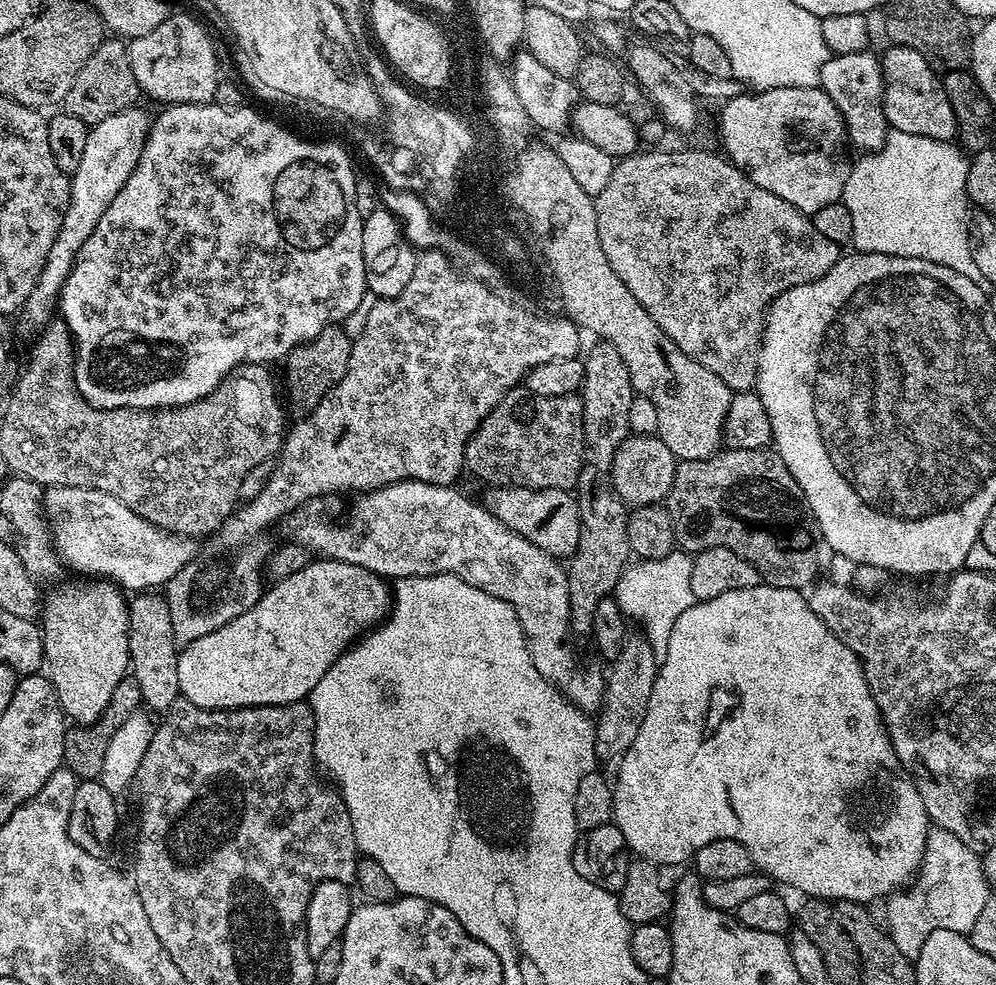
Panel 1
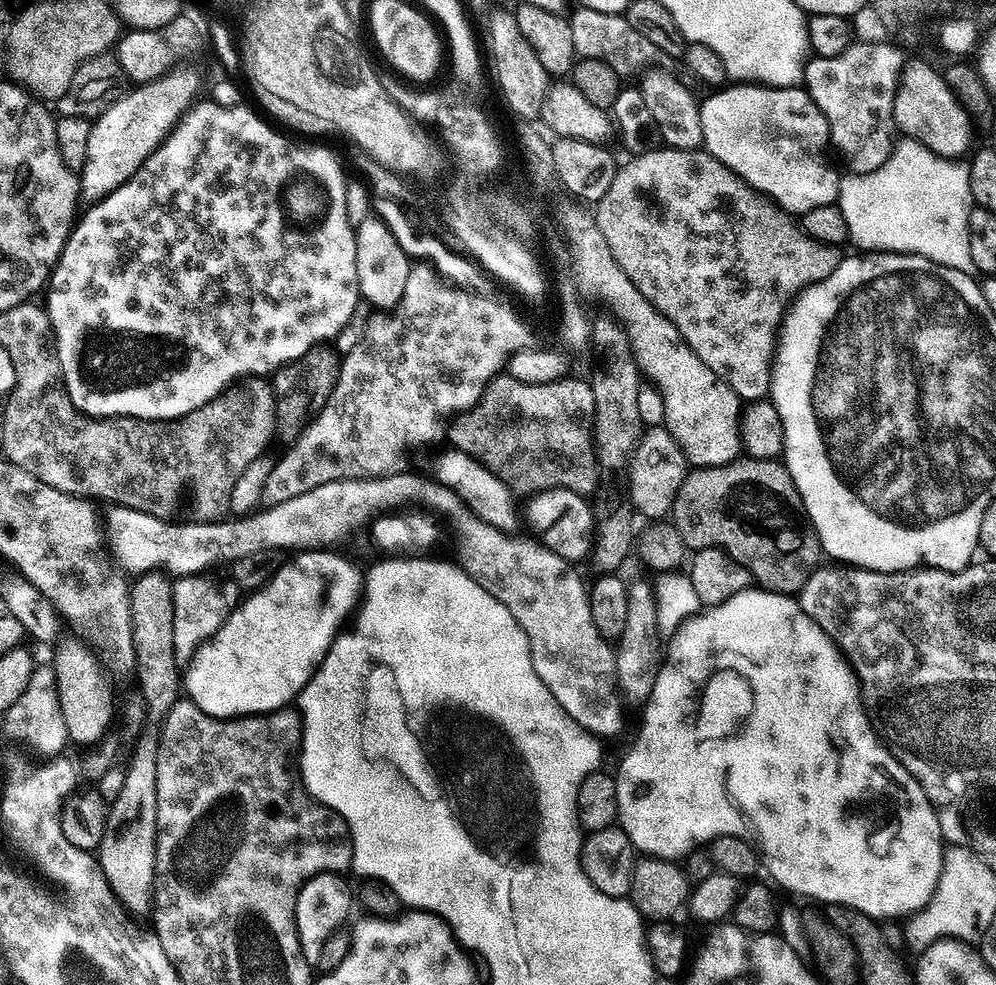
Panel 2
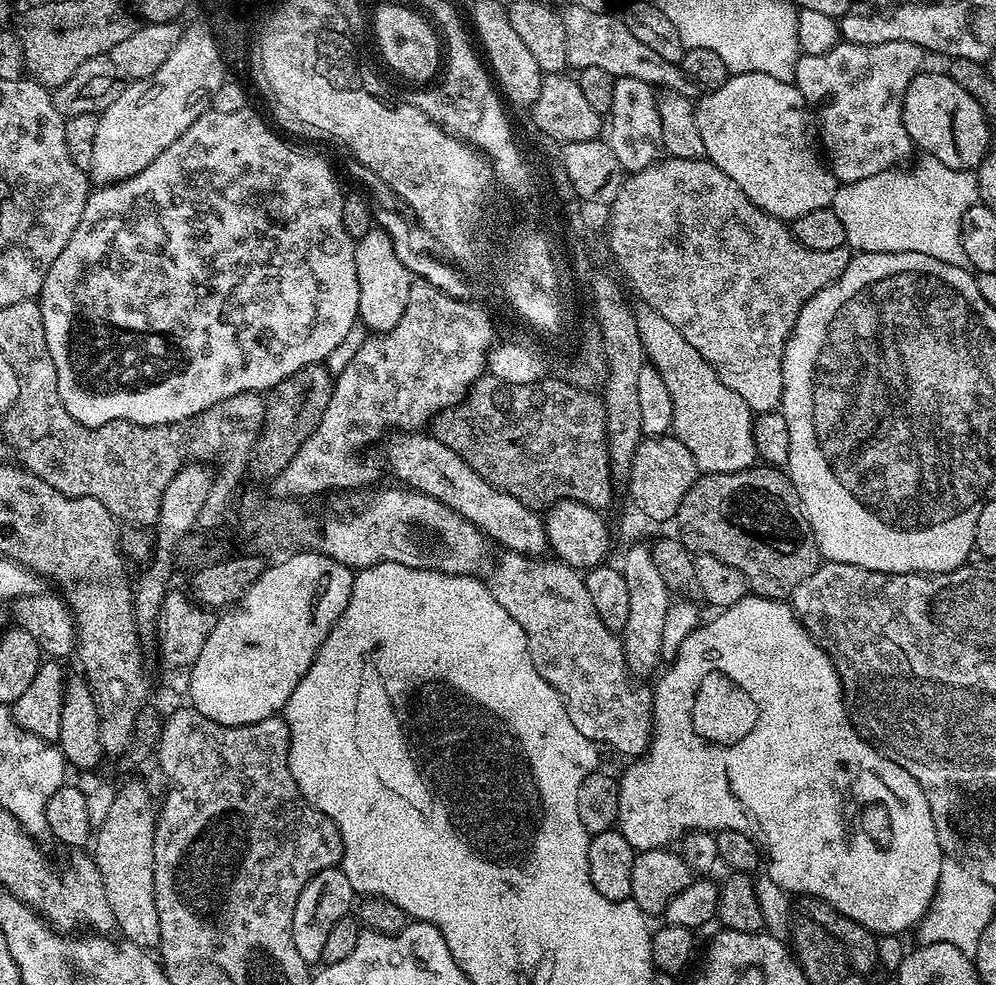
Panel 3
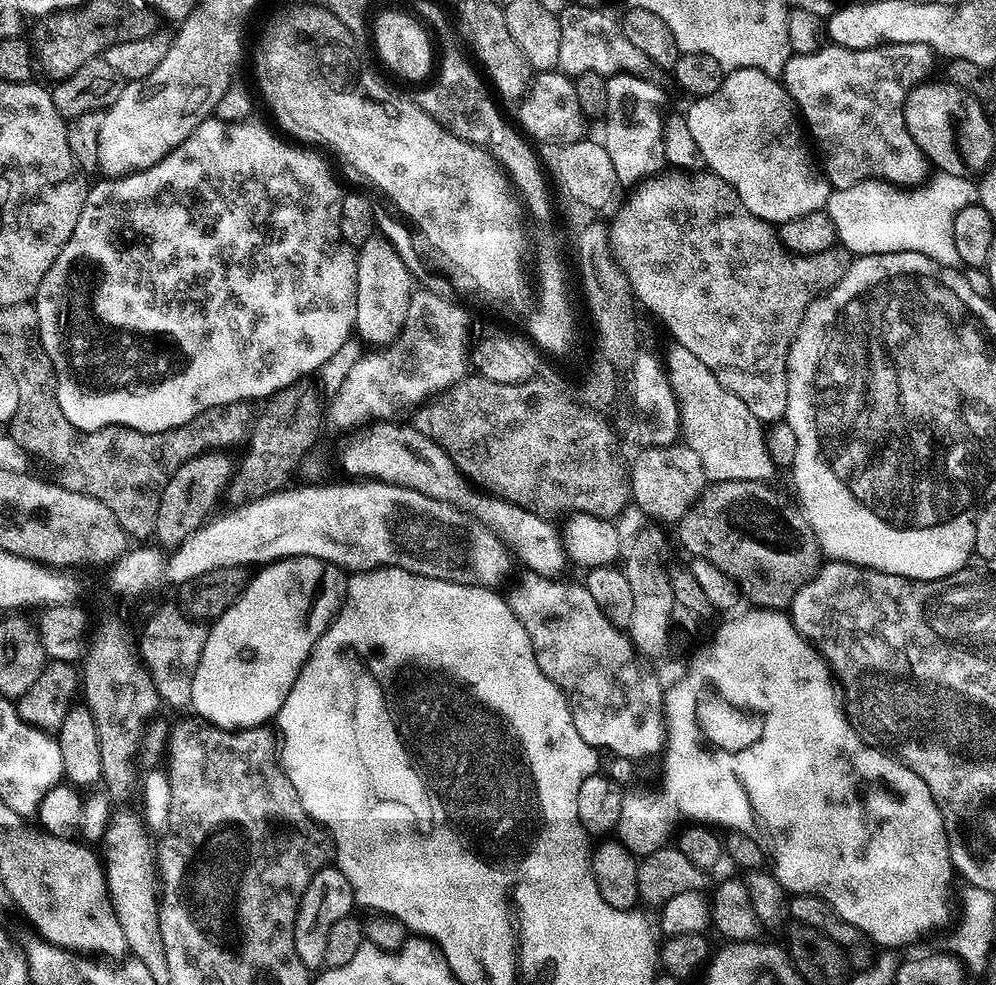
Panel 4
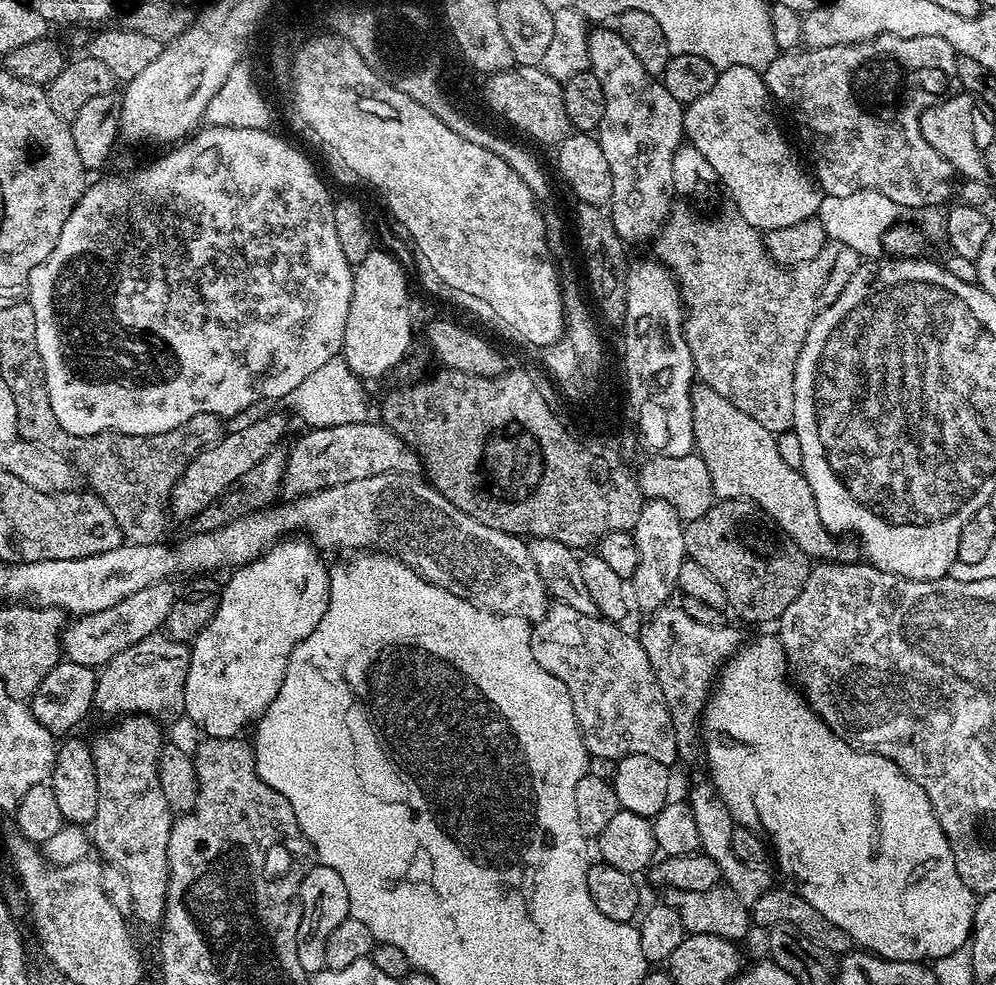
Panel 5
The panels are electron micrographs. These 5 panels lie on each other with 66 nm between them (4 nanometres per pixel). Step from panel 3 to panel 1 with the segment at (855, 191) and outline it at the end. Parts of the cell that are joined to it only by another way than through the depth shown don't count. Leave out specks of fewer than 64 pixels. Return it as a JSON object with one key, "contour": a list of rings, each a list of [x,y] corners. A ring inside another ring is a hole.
{"contour":[[[889,131],[881,148],[859,158],[857,164],[855,161],[851,165],[842,197],[846,210],[850,210],[850,218],[854,218],[851,247],[856,252],[876,252],[887,258],[934,262],[937,268],[949,268],[957,276],[979,281],[978,266],[970,254],[968,237],[970,201],[966,174],[969,157],[955,143],[946,140]]]}

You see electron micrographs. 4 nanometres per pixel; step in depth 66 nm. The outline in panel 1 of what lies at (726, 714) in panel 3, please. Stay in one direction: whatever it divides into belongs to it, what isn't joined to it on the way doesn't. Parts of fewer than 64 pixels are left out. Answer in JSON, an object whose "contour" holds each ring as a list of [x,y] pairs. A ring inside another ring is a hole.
{"contour":[[[761,582],[753,588],[730,590],[726,594],[718,594],[718,598],[698,600],[690,606],[690,610],[682,610],[682,614],[678,614],[678,622],[674,622],[674,630],[670,630],[670,646],[666,646],[666,654],[658,664],[654,690],[650,694],[650,702],[646,706],[646,718],[642,722],[642,730],[638,730],[638,738],[634,738],[634,742],[630,742],[630,750],[626,750],[626,754],[620,757],[618,767],[620,767],[620,773],[617,774],[616,780],[614,776],[614,787],[612,789],[612,797],[614,798],[612,820],[618,826],[618,830],[622,830],[629,849],[637,857],[643,858],[657,866],[680,864],[683,860],[691,861],[695,852],[700,849],[700,784],[724,784],[724,800],[731,798],[732,812],[735,816],[740,816],[740,832],[725,834],[723,839],[742,842],[746,846],[746,850],[750,850],[753,865],[763,875],[776,882],[781,880],[782,883],[789,884],[790,887],[797,888],[800,892],[805,892],[803,894],[805,897],[819,898],[829,902],[856,900],[859,904],[867,905],[869,901],[879,900],[887,897],[889,894],[895,893],[897,890],[903,889],[913,879],[914,870],[919,869],[920,864],[923,862],[927,834],[930,829],[930,819],[926,806],[923,805],[920,799],[915,783],[906,775],[904,767],[900,764],[900,760],[892,748],[892,743],[888,737],[888,729],[884,727],[884,722],[880,718],[880,708],[874,702],[872,692],[868,689],[868,683],[864,677],[860,659],[854,655],[848,644],[843,644],[832,633],[830,626],[826,626],[823,618],[818,614],[814,614],[814,610],[808,605],[808,596],[798,588],[779,588],[778,586],[770,586]]]}

